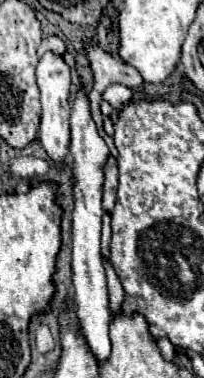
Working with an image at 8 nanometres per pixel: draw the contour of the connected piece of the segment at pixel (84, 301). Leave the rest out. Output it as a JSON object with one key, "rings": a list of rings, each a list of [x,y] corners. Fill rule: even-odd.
{"rings":[[[85,88],[77,94],[71,110],[71,154],[73,164],[71,172],[75,178],[73,194],[75,194],[75,210],[73,210],[73,288],[75,288],[75,304],[77,304],[77,318],[81,330],[99,362],[103,362],[111,352],[109,342],[109,324],[111,324],[111,310],[109,310],[109,296],[107,296],[107,280],[105,270],[101,264],[101,196],[103,196],[103,168],[109,158],[109,148],[103,138],[97,134],[95,122],[89,112],[89,100]]]}

